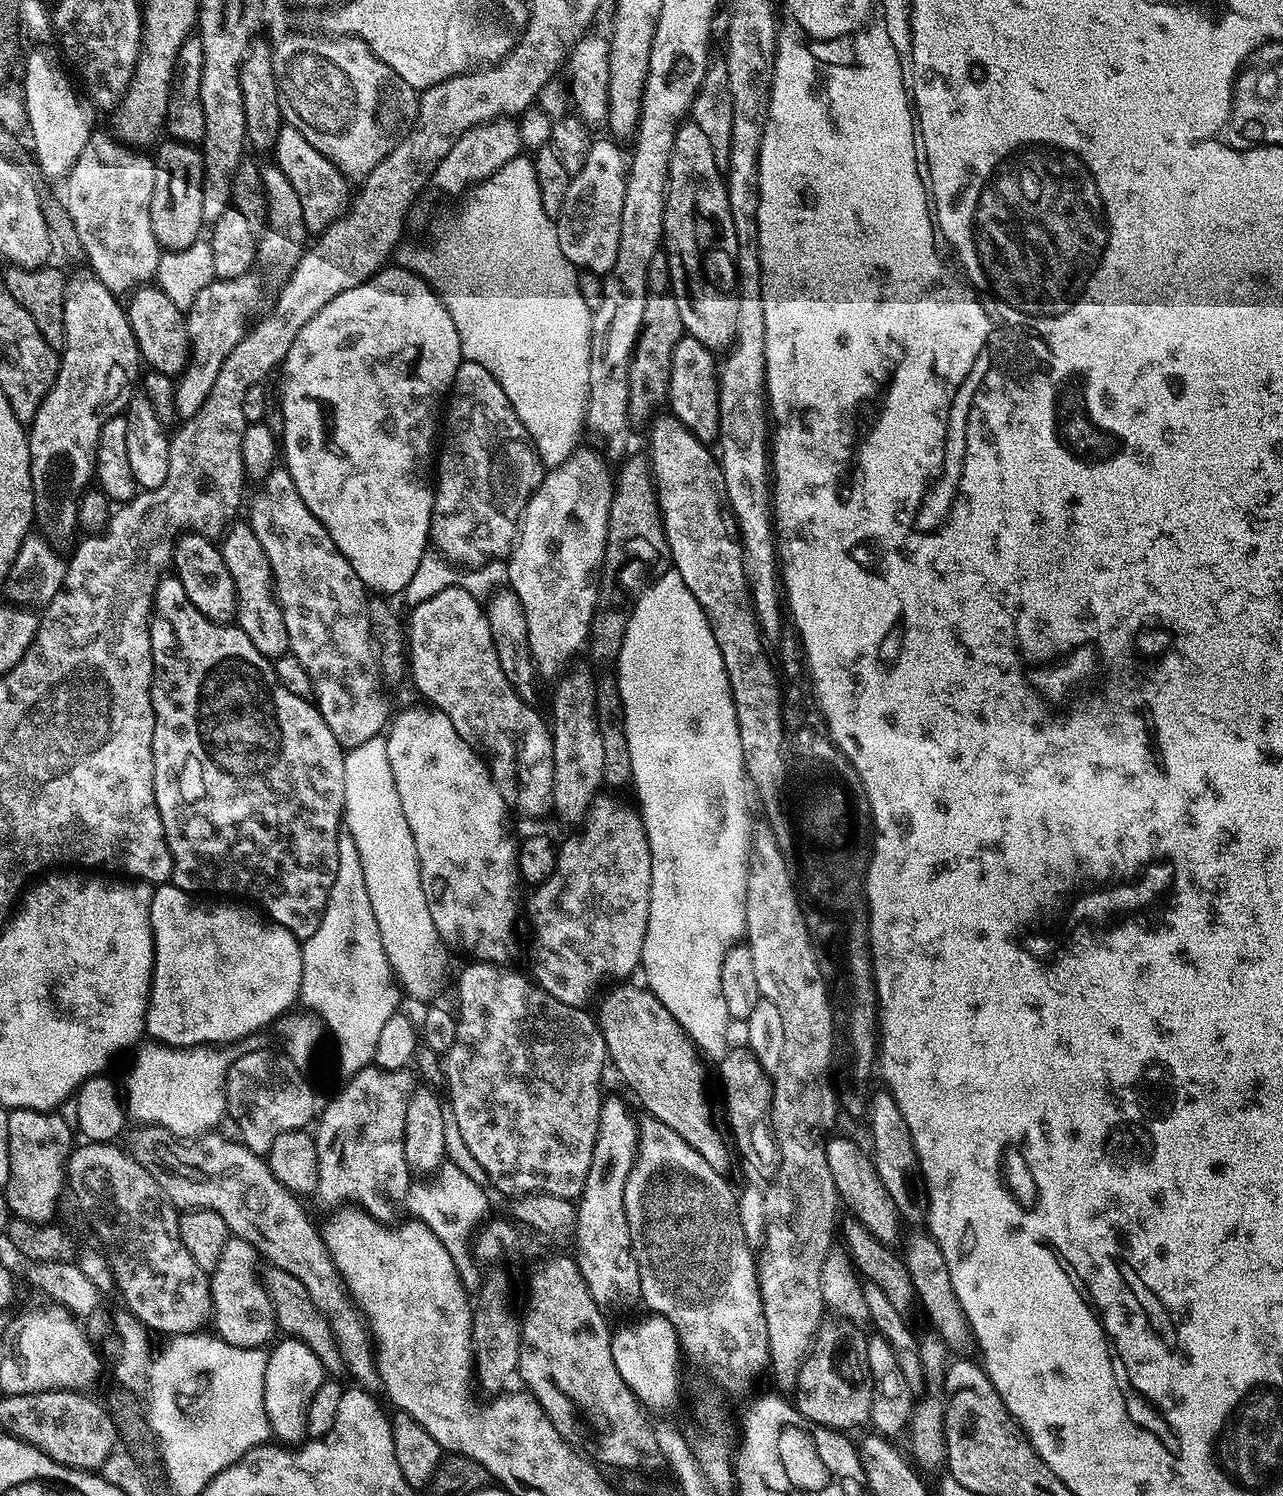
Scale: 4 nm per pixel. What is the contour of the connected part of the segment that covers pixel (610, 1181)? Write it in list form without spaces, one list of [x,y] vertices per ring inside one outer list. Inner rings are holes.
[[[605,1095],[600,1102],[600,1125],[590,1174],[586,1174],[586,1186],[578,1198],[574,1247],[580,1251],[580,1273],[586,1278],[594,1302],[609,1313],[632,1308],[642,1300],[638,1274],[640,1263],[632,1251],[632,1235],[624,1209],[626,1178],[636,1165],[639,1146],[640,1124],[632,1117],[627,1102],[620,1096]]]

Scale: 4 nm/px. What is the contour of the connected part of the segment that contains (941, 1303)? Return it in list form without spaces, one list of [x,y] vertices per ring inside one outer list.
[[[923,1227],[916,1228],[908,1237],[905,1235],[904,1248],[902,1247],[902,1259],[906,1270],[910,1274],[910,1282],[914,1282],[914,1290],[919,1307],[924,1307],[924,1312],[933,1323],[934,1330],[939,1333],[942,1339],[948,1344],[948,1351],[953,1357],[964,1358],[969,1355],[968,1351],[973,1351],[974,1341],[972,1338],[972,1328],[968,1324],[966,1314],[954,1294],[954,1286],[950,1286],[950,1270],[946,1270],[946,1258],[942,1258],[942,1250],[938,1250],[938,1242],[934,1242],[932,1233]]]

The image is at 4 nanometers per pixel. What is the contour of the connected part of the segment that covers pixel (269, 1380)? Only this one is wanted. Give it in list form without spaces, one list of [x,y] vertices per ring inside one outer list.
[[[284,1338],[281,1341],[281,1344],[271,1345],[266,1362],[266,1374],[264,1375],[266,1418],[272,1427],[272,1436],[277,1441],[296,1440],[295,1442],[300,1442],[306,1436],[304,1427],[310,1398],[314,1398],[318,1386],[322,1386],[322,1382],[326,1379],[326,1370],[318,1354],[314,1354],[314,1350],[303,1344],[301,1340]]]

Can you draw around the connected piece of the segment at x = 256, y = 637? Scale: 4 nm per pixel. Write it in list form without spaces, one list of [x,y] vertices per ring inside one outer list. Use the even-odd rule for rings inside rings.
[[[236,518],[228,524],[218,544],[222,561],[230,570],[237,596],[235,623],[258,646],[263,656],[277,658],[289,651],[286,624],[282,622],[282,612],[276,605],[276,593],[272,587],[270,562],[258,542],[258,534],[249,526],[247,519]]]

